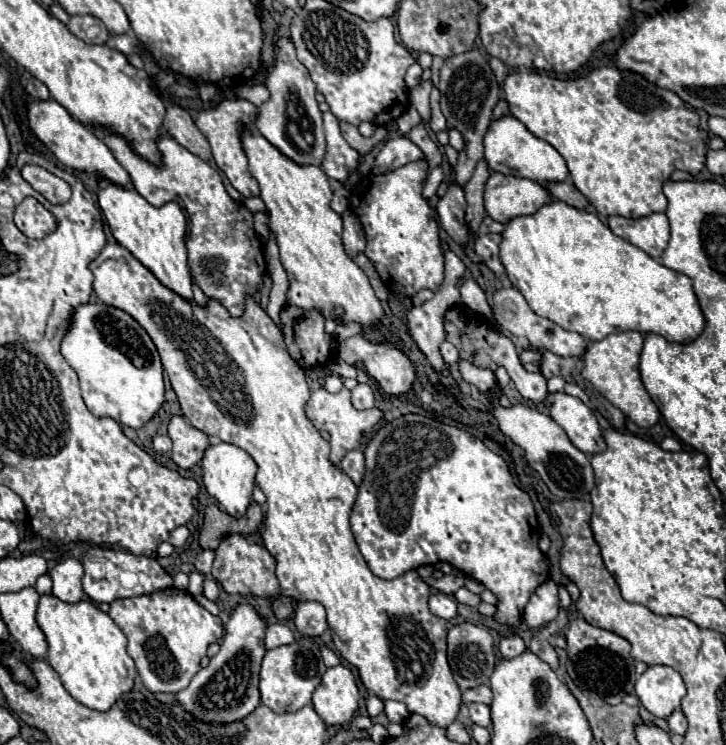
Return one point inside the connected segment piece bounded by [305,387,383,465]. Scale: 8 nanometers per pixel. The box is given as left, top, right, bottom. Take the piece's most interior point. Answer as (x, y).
(348, 427)

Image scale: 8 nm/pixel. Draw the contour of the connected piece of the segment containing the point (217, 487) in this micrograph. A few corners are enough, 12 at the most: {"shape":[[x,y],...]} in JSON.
{"shape":[[229,443],[209,445],[203,483],[235,519],[251,505],[257,463]]}

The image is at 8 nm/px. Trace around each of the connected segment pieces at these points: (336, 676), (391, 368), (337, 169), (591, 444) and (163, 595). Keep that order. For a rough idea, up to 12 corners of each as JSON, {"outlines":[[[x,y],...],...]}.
{"outlines":[[[345,665],[325,671],[313,709],[325,725],[351,721],[359,689]],[[363,333],[343,341],[339,357],[363,363],[385,395],[415,381],[409,357],[389,341]],[[323,113],[327,177],[344,183],[359,153],[339,135],[339,121]],[[549,393],[551,417],[577,449],[607,449],[595,413],[567,393]],[[177,587],[109,617],[151,693],[179,693],[221,619]]]}

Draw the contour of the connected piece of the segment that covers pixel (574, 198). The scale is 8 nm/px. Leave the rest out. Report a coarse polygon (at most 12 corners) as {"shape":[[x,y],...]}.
{"shape":[[569,179],[551,183],[547,189],[555,199],[585,209],[589,201]]}

